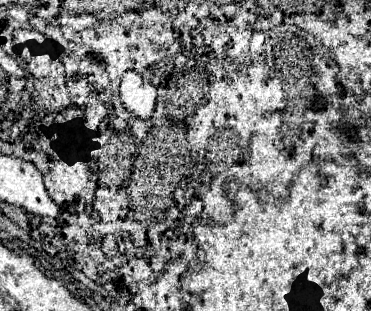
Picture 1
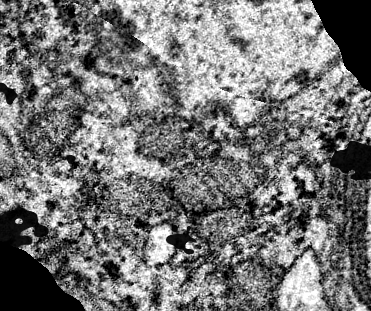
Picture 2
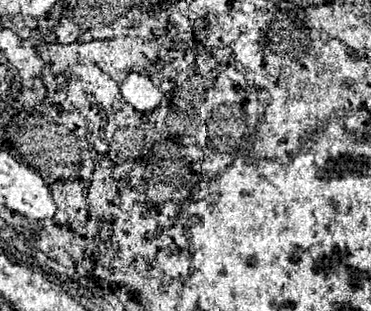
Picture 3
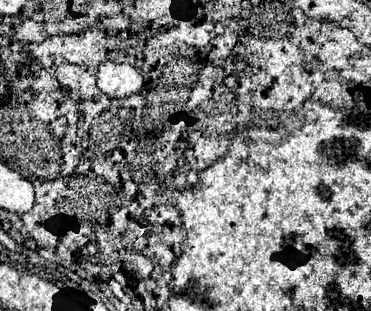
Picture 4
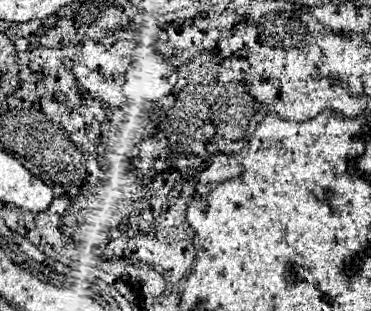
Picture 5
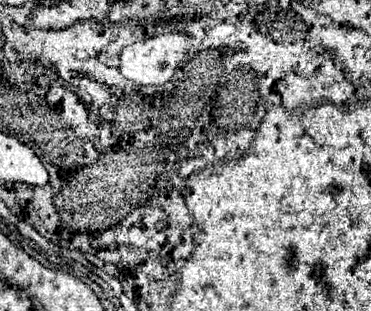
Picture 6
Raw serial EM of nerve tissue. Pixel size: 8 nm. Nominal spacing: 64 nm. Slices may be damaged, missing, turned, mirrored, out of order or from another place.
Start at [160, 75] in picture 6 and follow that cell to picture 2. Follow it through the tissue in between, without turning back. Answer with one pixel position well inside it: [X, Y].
[160, 245]

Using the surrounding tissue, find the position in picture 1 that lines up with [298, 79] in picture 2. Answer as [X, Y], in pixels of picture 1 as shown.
[189, 303]

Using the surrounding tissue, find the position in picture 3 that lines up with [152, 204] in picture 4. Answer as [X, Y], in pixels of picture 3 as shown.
[171, 215]

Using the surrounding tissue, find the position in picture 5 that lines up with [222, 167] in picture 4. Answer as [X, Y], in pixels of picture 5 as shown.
[236, 188]

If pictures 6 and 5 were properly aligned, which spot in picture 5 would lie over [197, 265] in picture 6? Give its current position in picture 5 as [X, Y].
[198, 278]

